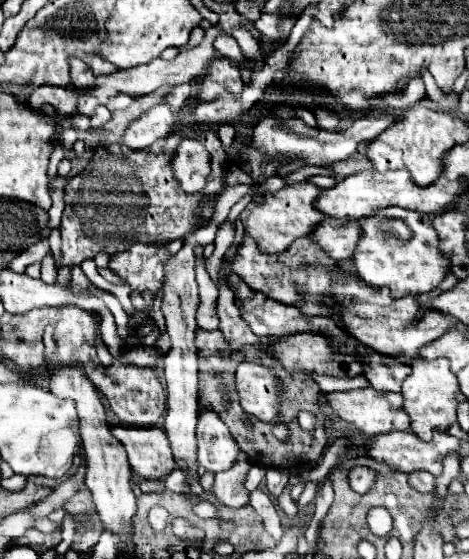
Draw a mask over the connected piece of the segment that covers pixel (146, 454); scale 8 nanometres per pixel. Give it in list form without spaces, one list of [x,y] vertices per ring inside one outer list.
[[[112,426],[112,436],[122,442],[128,452],[130,466],[140,478],[162,480],[176,468],[162,428]]]

